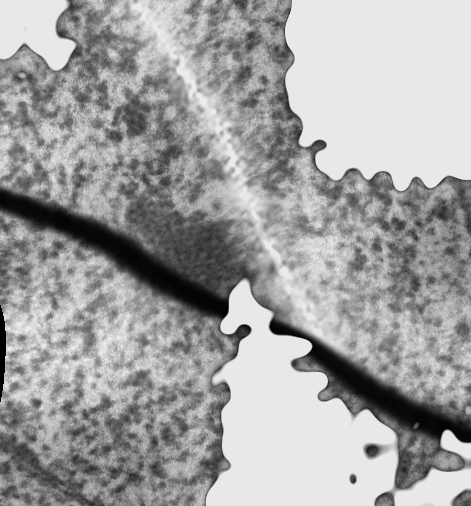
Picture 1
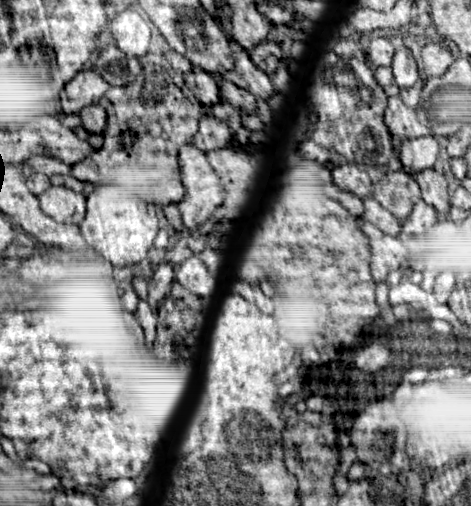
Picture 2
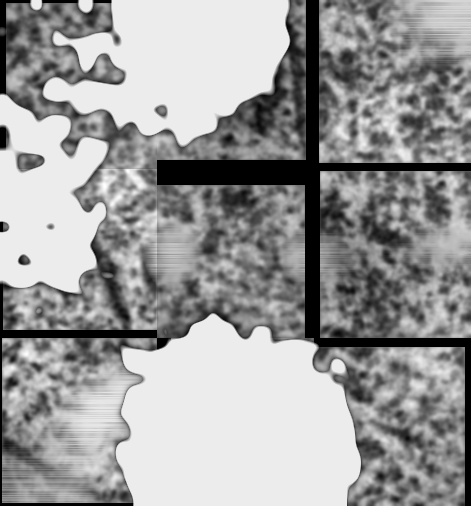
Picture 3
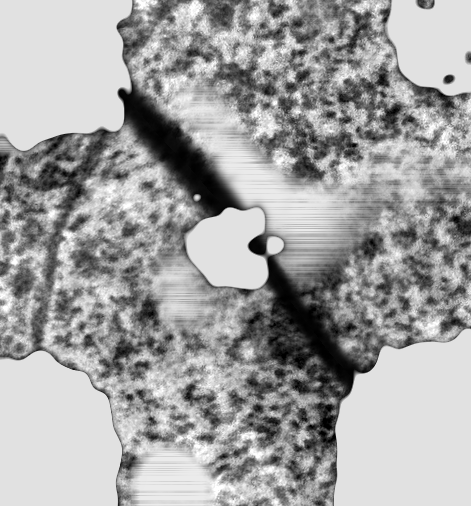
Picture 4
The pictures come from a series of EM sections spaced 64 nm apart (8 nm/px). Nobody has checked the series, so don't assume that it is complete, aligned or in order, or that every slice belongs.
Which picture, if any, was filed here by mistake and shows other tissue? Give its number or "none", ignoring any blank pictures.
2

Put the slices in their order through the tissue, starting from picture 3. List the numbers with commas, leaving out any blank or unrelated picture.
3, 4, 1

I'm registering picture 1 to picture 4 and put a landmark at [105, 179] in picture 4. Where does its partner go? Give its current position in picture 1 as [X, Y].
[461, 266]

